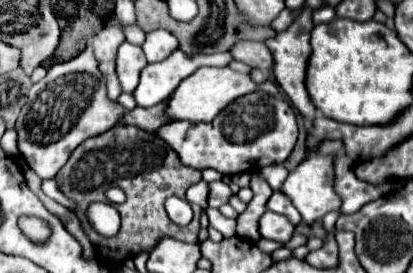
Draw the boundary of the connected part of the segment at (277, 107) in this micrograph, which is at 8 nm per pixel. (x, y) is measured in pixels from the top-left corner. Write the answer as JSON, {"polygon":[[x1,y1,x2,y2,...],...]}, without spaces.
{"polygon":[[257,89,255,93,235,99,211,123,173,121,159,127,157,135,177,151,185,165,199,171,213,167,231,177,243,171,285,163,297,143,299,125,293,107,283,97,273,97]]}

